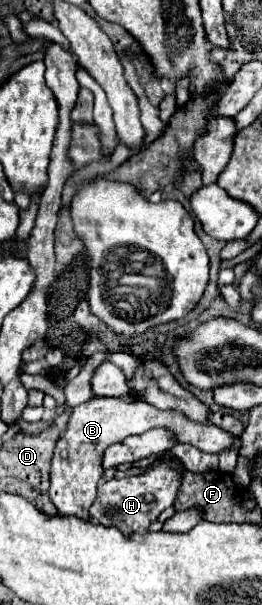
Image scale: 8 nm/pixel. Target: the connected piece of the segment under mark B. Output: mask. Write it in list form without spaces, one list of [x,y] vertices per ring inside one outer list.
[[[98,398],[72,408],[68,430],[60,436],[54,448],[52,456],[52,472],[50,472],[50,500],[58,508],[58,514],[72,514],[82,520],[88,520],[88,508],[92,506],[96,498],[96,486],[98,480],[104,474],[102,458],[104,450],[116,442],[122,442],[124,438],[132,434],[144,434],[150,428],[168,428],[176,434],[178,442],[186,442],[192,446],[198,446],[204,452],[218,454],[222,448],[228,448],[234,440],[232,434],[226,430],[220,430],[214,424],[198,424],[190,422],[186,416],[174,412],[174,410],[158,410],[150,406],[144,400],[130,400],[130,398]]]

